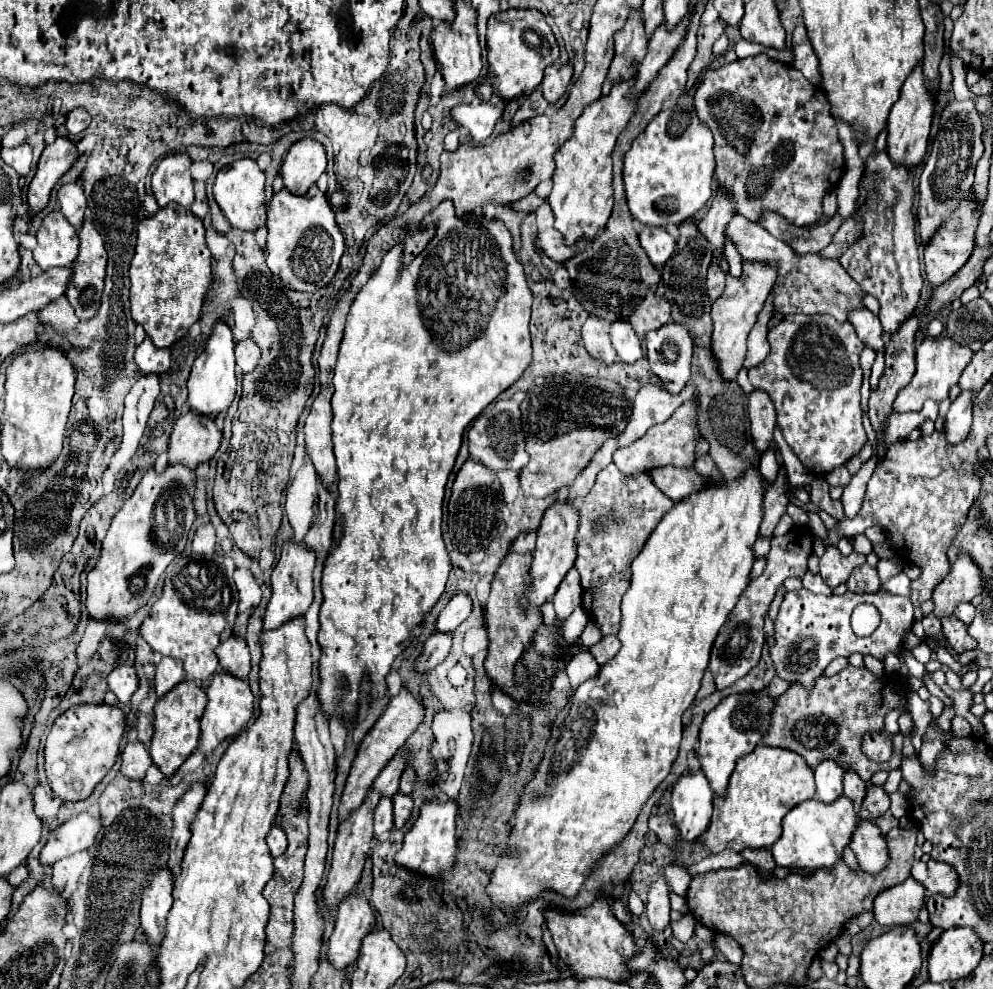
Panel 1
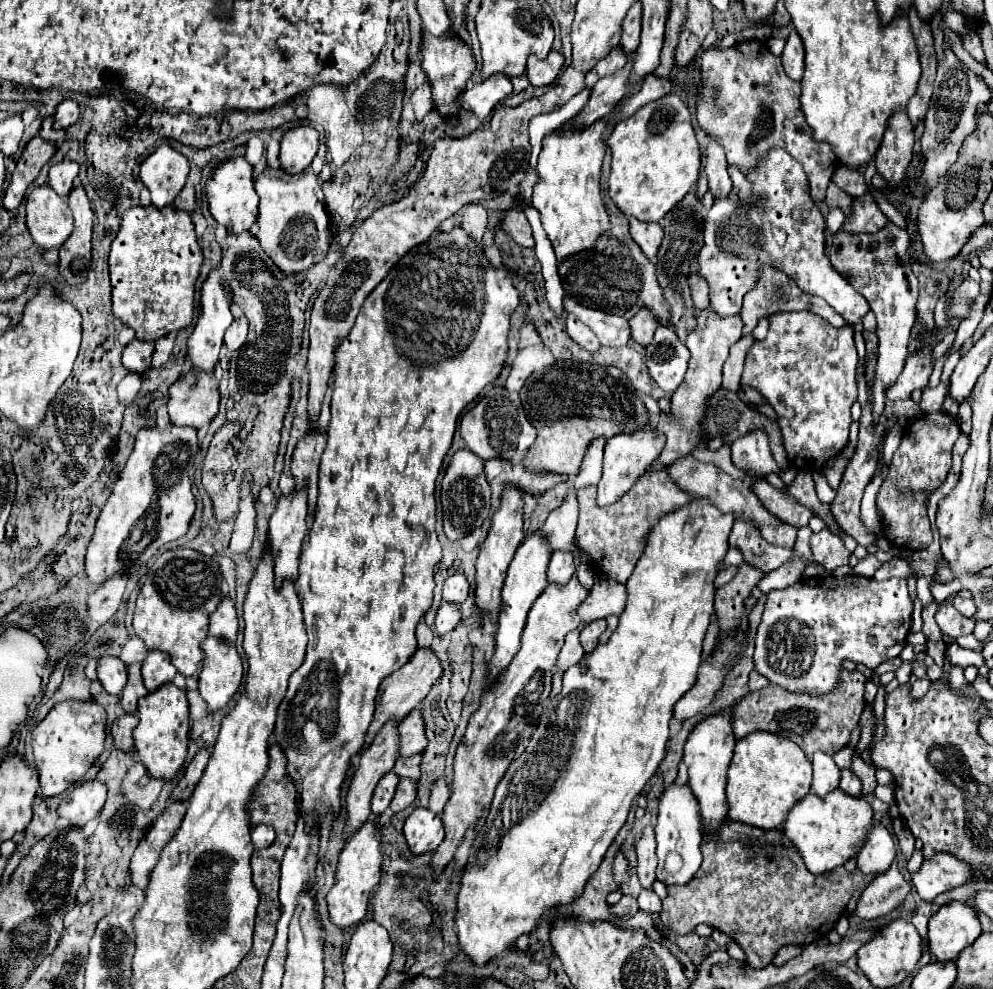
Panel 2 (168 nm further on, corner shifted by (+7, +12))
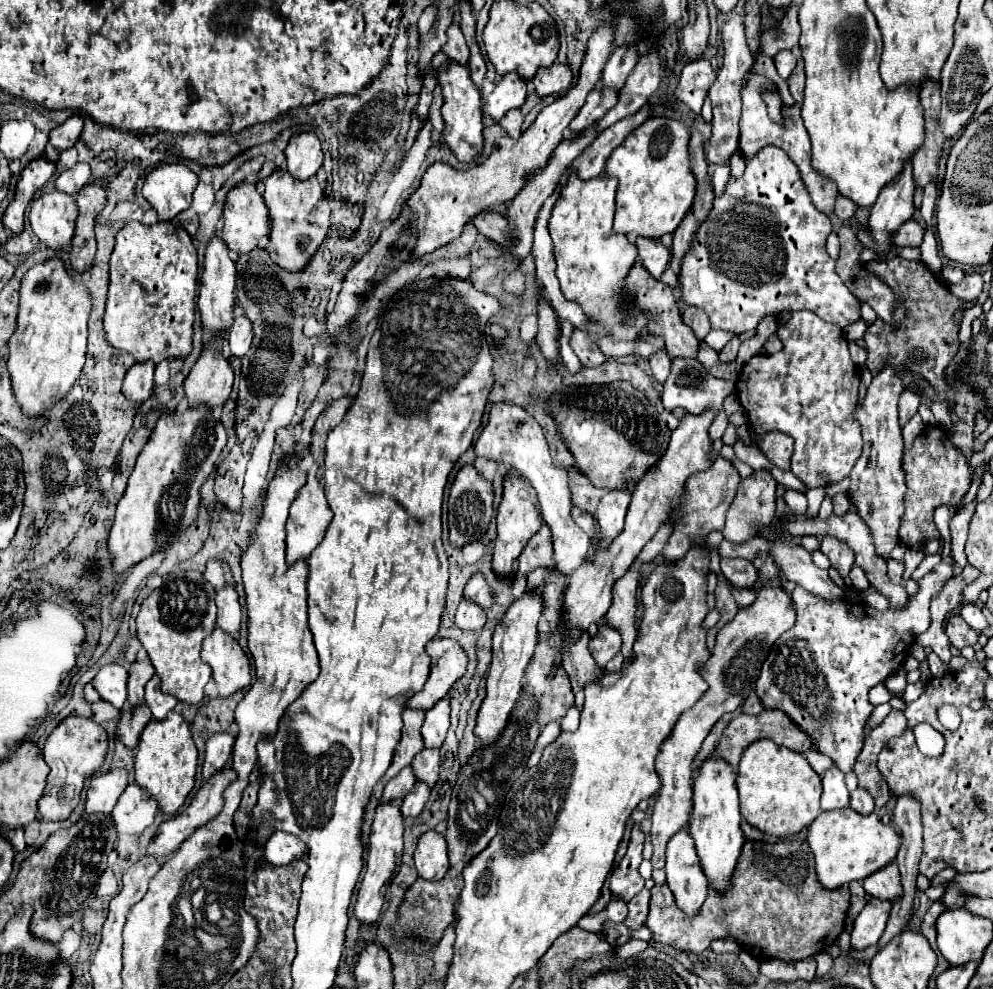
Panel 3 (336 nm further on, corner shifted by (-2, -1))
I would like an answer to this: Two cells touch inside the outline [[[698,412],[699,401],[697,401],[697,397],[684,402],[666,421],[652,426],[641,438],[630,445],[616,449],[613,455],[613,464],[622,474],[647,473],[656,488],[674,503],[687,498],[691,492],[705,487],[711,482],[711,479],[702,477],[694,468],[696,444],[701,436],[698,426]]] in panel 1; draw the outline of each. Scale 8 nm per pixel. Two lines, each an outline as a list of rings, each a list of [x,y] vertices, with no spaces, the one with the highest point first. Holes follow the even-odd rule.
[[[697,397],[692,398],[680,405],[669,418],[652,426],[626,447],[619,447],[613,455],[613,464],[622,474],[636,475],[647,473],[650,469],[664,466],[675,468],[692,468],[696,464],[696,444],[700,440],[700,429],[698,426],[699,401]]]
[[[664,466],[647,471],[658,490],[668,496],[672,502],[687,498],[691,492],[700,490],[711,482],[710,478],[702,477],[692,468],[675,468]]]

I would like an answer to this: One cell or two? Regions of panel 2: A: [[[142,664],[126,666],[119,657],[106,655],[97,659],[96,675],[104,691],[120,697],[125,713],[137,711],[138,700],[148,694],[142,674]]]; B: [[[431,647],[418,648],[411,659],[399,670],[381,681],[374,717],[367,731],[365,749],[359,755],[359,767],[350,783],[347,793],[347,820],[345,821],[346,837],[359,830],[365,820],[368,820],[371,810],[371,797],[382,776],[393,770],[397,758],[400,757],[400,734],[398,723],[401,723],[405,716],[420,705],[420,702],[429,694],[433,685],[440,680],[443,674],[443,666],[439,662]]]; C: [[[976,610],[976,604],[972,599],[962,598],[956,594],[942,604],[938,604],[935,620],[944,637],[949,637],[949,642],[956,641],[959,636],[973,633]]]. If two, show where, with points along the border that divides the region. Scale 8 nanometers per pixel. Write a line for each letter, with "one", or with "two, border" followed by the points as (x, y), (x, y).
A: two, border (126, 666), (127, 679), (120, 691), (120, 696)
B: two, border (398, 722), (393, 718), (389, 719), (376, 732), (365, 748)
C: two, border (951, 599), (951, 603), (961, 613), (967, 617), (973, 617)

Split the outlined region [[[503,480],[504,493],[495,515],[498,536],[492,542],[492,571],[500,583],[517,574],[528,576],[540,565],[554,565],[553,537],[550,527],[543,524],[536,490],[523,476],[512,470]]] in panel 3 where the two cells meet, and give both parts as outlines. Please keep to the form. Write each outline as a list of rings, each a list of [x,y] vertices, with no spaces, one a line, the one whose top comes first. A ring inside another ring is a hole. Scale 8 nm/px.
[[[509,470],[503,479],[503,497],[497,508],[495,521],[498,529],[498,536],[492,542],[493,556],[492,556],[492,571],[499,579],[499,582],[506,581],[510,577],[517,575],[516,566],[518,557],[520,557],[522,550],[526,547],[528,541],[540,530],[543,525],[537,493],[534,487],[530,485],[523,476]]]
[[[541,525],[540,530],[528,541],[522,550],[516,566],[519,576],[528,576],[535,567],[554,565],[553,537],[548,525]]]

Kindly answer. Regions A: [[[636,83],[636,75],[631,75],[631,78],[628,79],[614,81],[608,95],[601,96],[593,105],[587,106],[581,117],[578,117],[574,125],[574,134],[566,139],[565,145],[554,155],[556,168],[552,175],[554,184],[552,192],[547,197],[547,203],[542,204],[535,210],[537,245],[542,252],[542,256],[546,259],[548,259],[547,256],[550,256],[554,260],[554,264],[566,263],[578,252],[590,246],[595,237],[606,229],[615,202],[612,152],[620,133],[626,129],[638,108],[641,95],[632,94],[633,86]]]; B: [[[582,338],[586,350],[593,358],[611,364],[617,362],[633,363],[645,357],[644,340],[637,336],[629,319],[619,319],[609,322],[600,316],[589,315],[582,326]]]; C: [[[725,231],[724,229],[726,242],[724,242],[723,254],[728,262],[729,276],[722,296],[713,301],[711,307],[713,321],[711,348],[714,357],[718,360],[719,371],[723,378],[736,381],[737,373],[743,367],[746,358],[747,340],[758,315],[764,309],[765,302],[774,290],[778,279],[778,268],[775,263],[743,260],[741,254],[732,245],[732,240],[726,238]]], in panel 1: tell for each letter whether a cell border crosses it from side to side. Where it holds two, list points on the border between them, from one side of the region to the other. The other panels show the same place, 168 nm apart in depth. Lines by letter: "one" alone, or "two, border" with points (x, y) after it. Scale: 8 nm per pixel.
A: two, border (547, 202), (553, 214), (553, 225), (567, 243), (574, 243), (581, 236), (593, 239)
B: two, border (613, 323), (609, 329), (609, 336), (618, 359)
C: two, border (743, 260), (741, 274), (738, 277), (729, 275)

